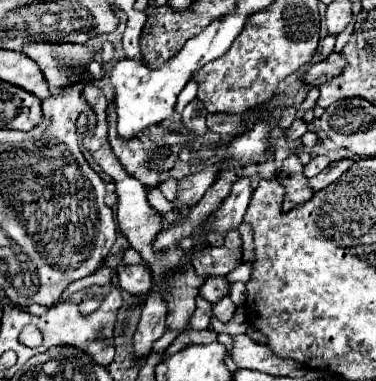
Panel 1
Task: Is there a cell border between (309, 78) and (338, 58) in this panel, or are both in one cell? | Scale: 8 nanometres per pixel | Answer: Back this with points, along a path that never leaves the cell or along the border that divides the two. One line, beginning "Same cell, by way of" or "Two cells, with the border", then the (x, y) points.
Same cell, by way of (324, 68)

